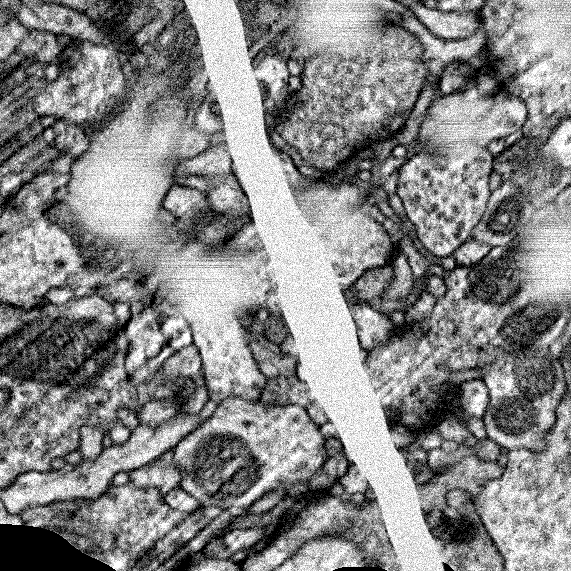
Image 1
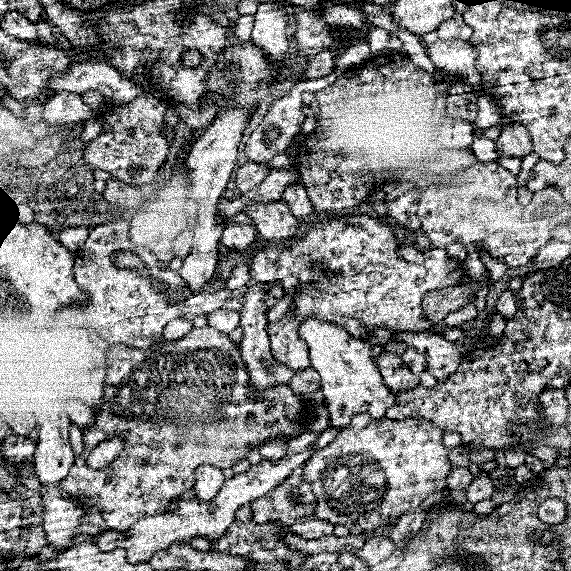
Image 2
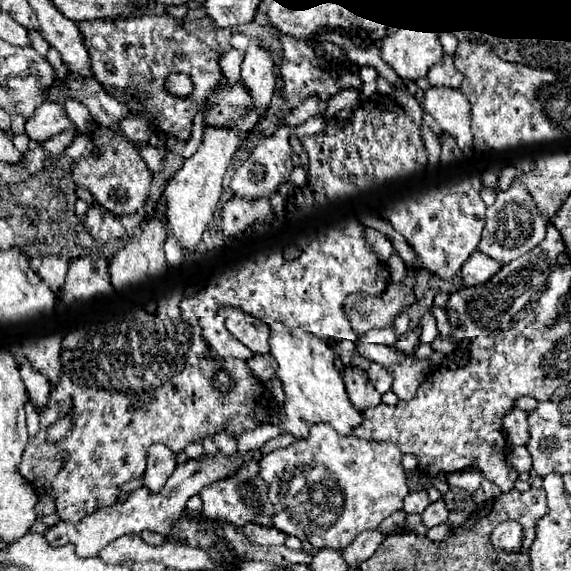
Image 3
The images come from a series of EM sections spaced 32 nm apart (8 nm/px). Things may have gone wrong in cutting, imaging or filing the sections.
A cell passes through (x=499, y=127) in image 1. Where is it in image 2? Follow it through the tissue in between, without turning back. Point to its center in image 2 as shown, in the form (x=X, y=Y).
(x=515, y=141)

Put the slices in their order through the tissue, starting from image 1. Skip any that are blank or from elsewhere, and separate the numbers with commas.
1, 2, 3

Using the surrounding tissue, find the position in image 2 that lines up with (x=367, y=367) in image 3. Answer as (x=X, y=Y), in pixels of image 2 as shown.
(x=402, y=355)

